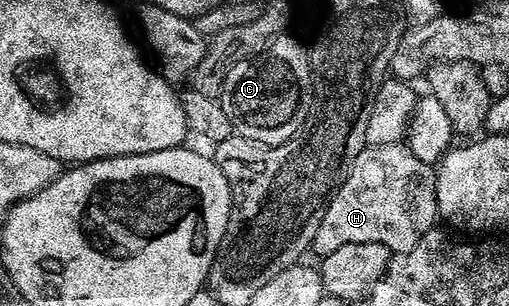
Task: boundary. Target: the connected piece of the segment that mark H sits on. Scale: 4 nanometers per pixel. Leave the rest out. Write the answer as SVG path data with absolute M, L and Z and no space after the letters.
M404 142L365 146L358 158L354 158L352 169L334 194L330 206L326 206L326 214L322 214L322 226L318 226L318 234L314 234L311 251L323 258L334 254L338 246L346 246L350 242L378 242L386 246L389 253L408 252L434 227L437 220L436 174L433 165L422 162Z

